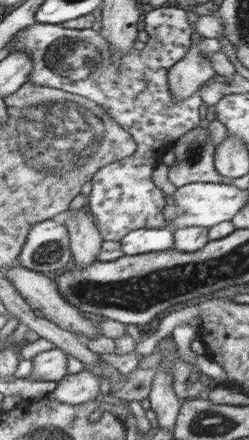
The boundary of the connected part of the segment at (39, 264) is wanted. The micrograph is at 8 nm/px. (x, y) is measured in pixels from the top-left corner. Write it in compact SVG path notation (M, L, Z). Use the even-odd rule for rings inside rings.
M48 219L34 223L17 259L22 266L47 274L63 270L70 257L67 229L53 219Z

